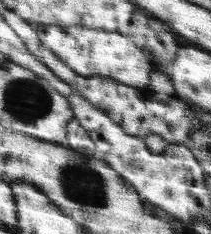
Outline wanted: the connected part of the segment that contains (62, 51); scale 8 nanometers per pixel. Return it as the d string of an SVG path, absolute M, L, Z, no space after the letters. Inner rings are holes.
M39 25L35 26L35 29L43 46L50 48L67 66L78 71L80 75L109 77L141 90L149 84L151 64L145 60L143 49L127 35L83 26Z

